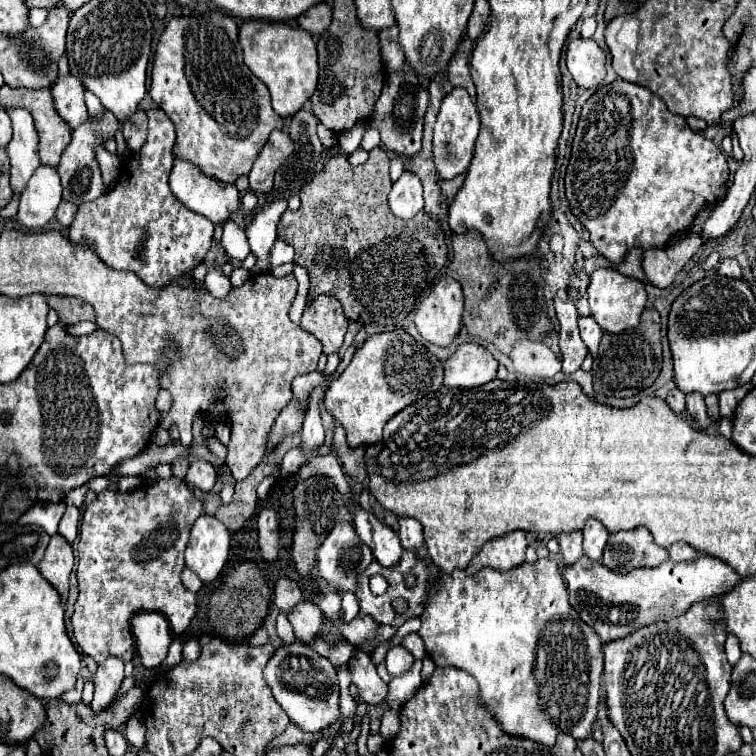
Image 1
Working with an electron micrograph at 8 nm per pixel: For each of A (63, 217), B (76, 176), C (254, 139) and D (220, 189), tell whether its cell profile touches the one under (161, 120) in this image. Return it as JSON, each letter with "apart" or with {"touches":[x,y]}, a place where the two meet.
{"A":{"touches":[74,216]},"B":{"touches":[94,199]},"C":{"touches":[173,128]},"D":{"touches":[182,201]}}

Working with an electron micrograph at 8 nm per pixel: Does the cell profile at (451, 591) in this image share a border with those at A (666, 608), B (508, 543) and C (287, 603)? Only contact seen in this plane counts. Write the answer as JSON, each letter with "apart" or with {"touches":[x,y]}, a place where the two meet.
{"A":{"touches":[576,611]},"B":{"touches":[493,568]},"C":"apart"}

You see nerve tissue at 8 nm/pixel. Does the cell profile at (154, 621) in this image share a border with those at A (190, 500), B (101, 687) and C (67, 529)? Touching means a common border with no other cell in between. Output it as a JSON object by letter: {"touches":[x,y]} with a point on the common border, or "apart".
{"A":{"touches":[147,611]},"B":"apart","C":"apart"}

